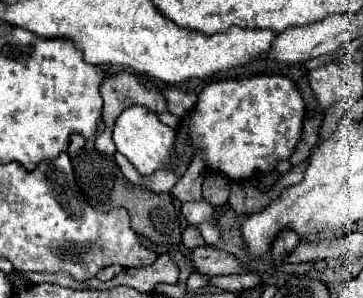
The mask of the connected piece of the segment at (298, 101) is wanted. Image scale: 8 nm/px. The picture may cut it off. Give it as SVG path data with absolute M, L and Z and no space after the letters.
M254 76L244 80L222 80L208 84L198 96L196 108L190 114L190 138L198 148L204 148L206 160L212 170L222 172L232 182L250 178L254 172L270 172L278 160L290 158L302 134L304 100L294 82L282 76Z

